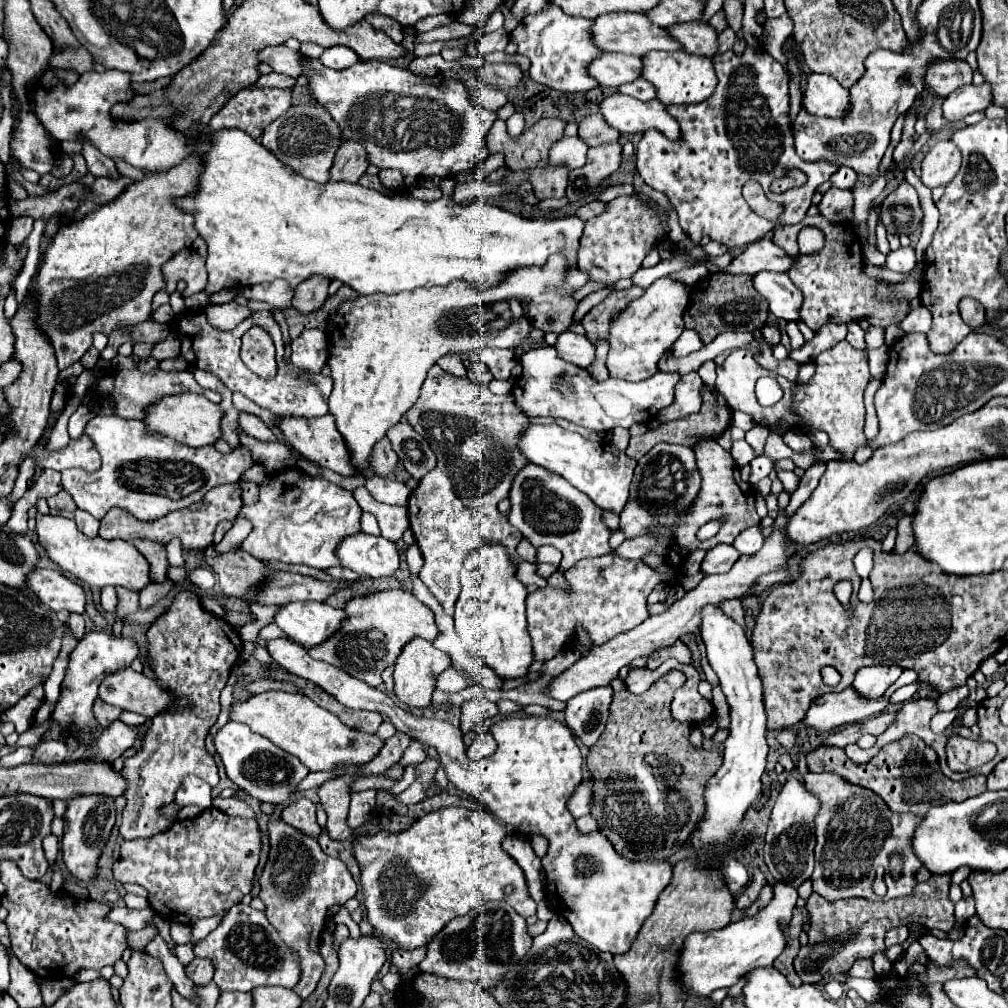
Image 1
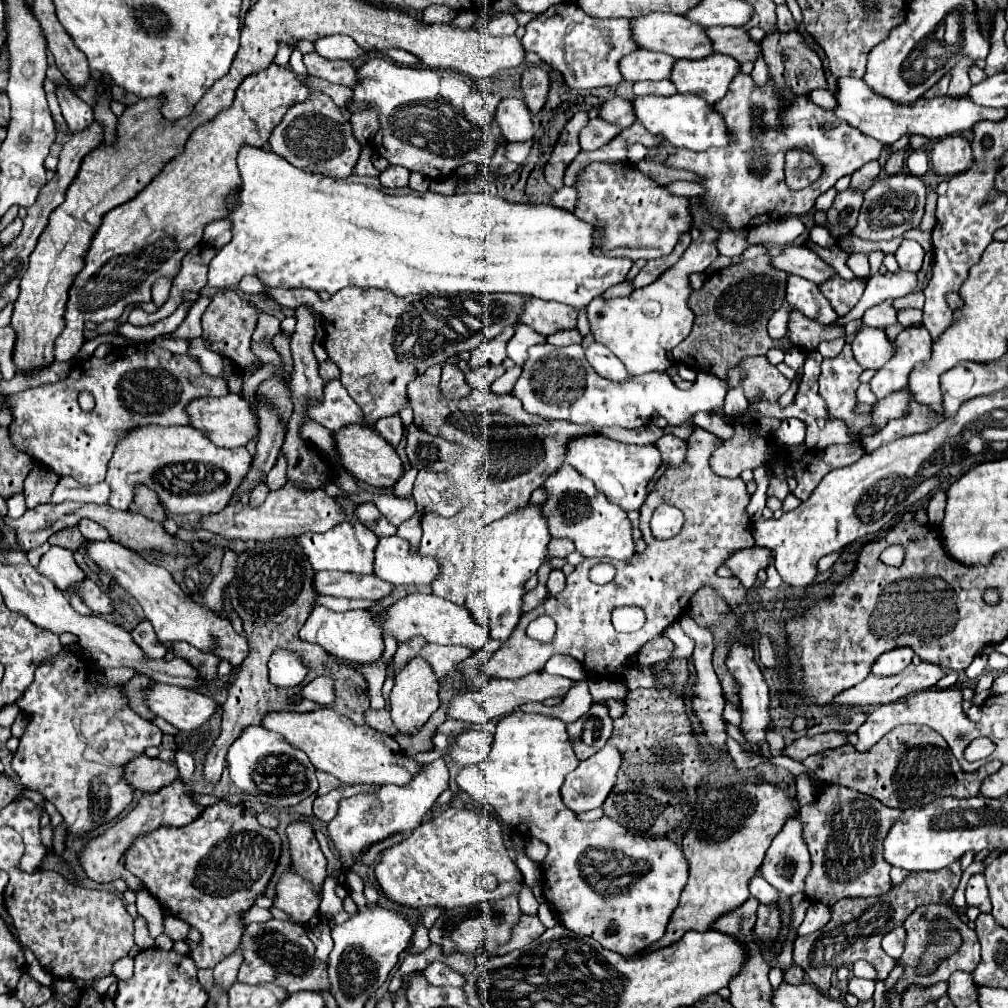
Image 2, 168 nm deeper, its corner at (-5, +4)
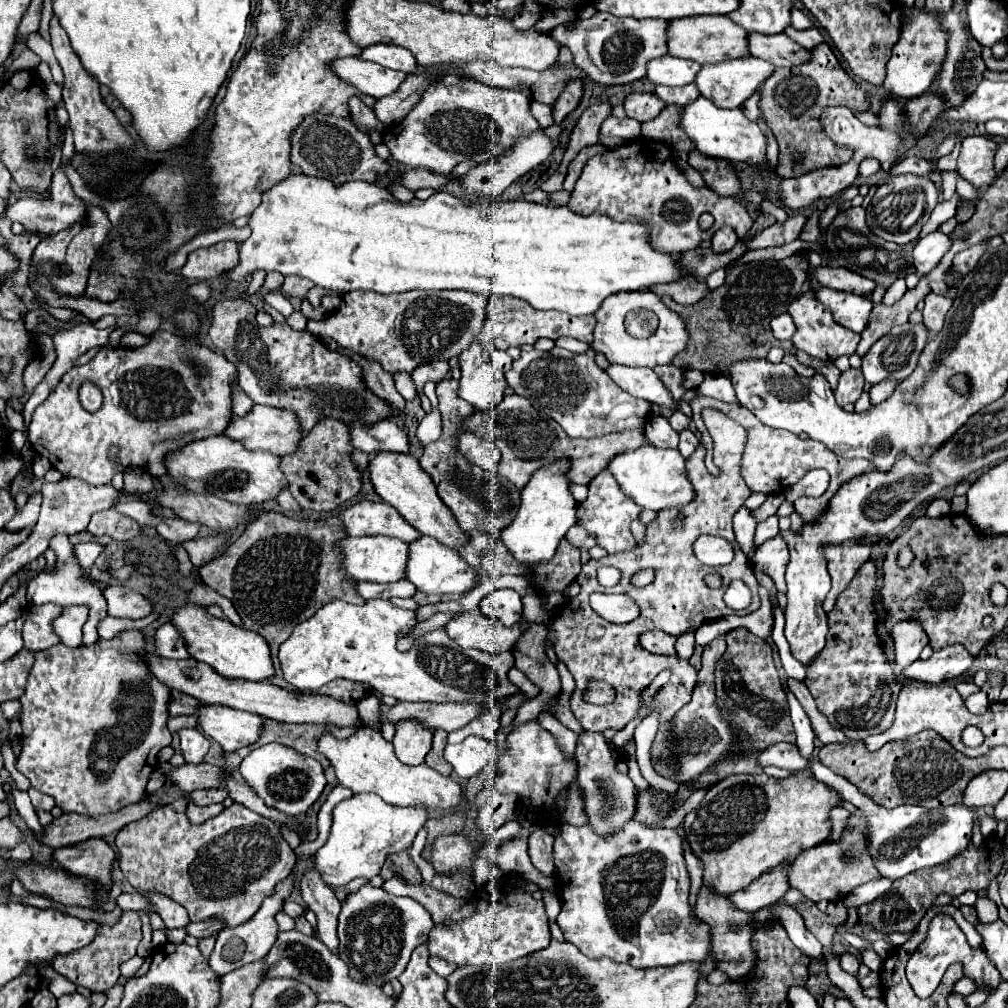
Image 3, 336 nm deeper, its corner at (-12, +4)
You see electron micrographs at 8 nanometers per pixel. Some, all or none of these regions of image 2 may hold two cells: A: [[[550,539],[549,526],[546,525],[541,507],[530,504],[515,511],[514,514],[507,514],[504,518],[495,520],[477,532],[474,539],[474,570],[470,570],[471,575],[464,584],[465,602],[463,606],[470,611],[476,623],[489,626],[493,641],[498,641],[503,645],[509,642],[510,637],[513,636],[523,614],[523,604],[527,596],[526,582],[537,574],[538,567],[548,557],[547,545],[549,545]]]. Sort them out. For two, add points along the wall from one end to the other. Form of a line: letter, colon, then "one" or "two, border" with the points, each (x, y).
A: one

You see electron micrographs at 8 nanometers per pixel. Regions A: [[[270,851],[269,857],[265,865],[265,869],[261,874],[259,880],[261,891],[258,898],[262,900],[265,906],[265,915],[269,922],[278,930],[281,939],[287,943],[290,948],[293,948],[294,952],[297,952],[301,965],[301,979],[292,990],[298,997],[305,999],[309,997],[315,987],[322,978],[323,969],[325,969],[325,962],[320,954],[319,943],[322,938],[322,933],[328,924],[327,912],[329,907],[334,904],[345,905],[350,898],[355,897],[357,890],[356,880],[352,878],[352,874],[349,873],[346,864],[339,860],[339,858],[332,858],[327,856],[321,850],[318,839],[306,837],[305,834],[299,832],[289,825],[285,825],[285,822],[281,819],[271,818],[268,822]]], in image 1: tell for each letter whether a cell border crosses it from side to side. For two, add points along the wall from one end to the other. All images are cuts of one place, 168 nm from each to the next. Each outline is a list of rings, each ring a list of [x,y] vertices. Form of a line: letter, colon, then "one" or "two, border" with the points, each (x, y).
A: one

